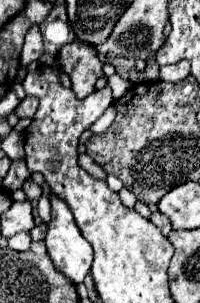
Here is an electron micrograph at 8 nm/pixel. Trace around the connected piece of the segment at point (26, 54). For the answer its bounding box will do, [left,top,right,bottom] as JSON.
[20,25,44,67]

